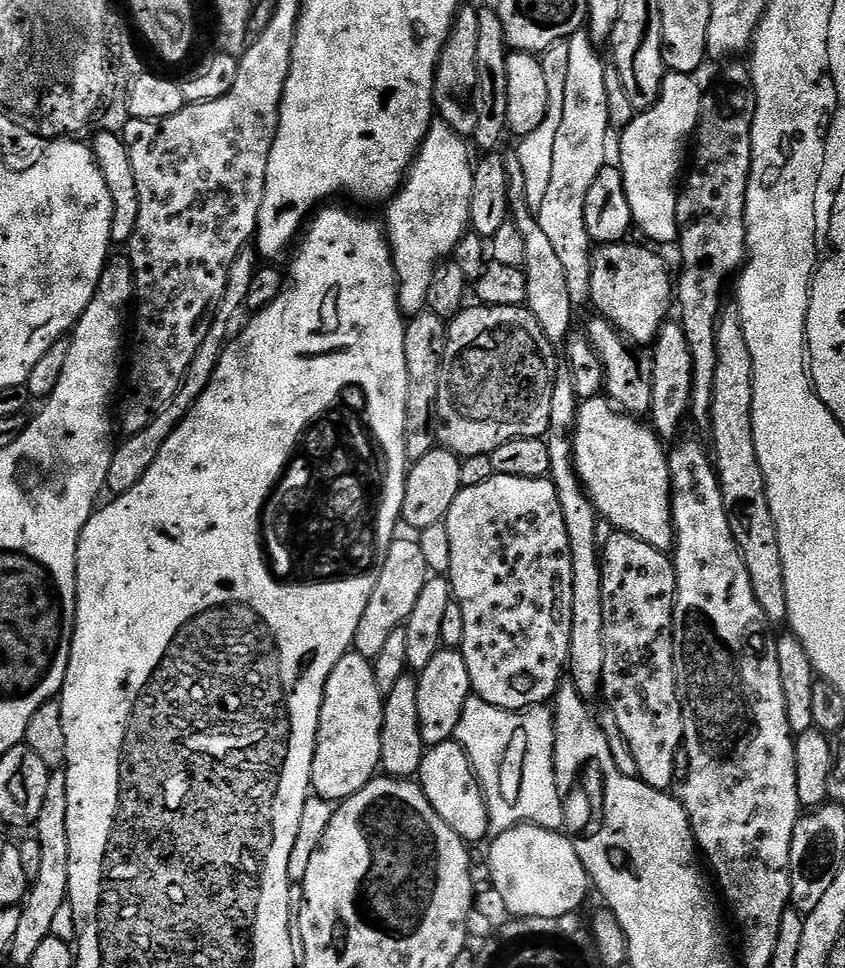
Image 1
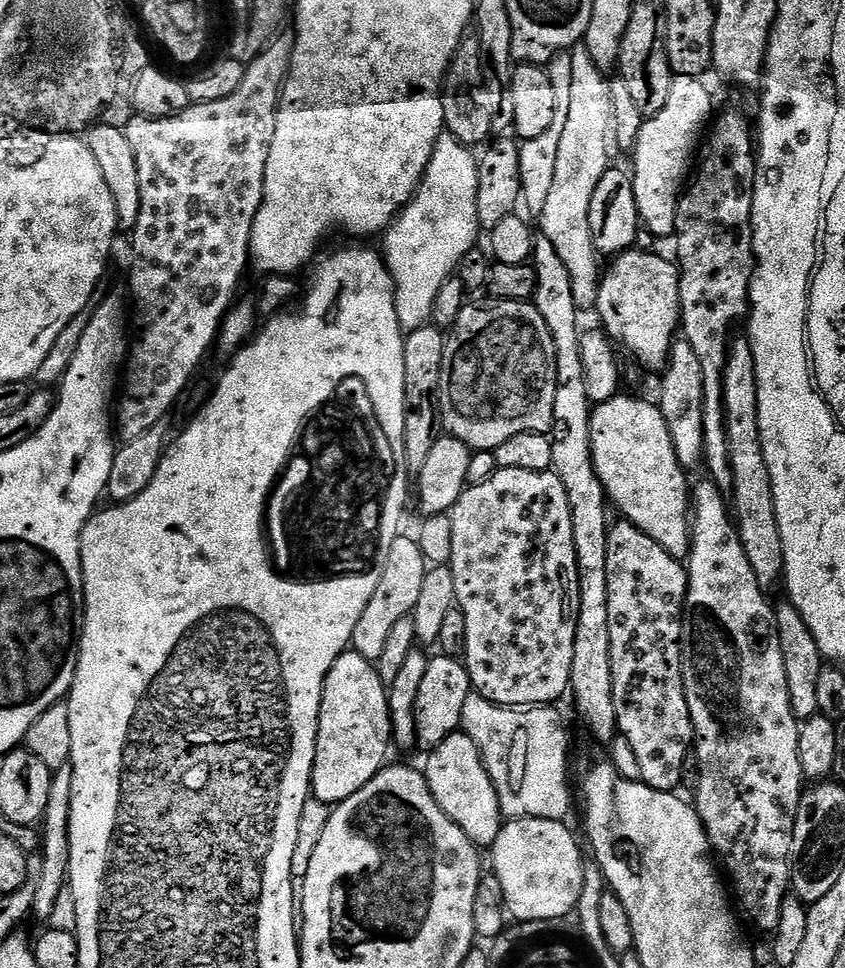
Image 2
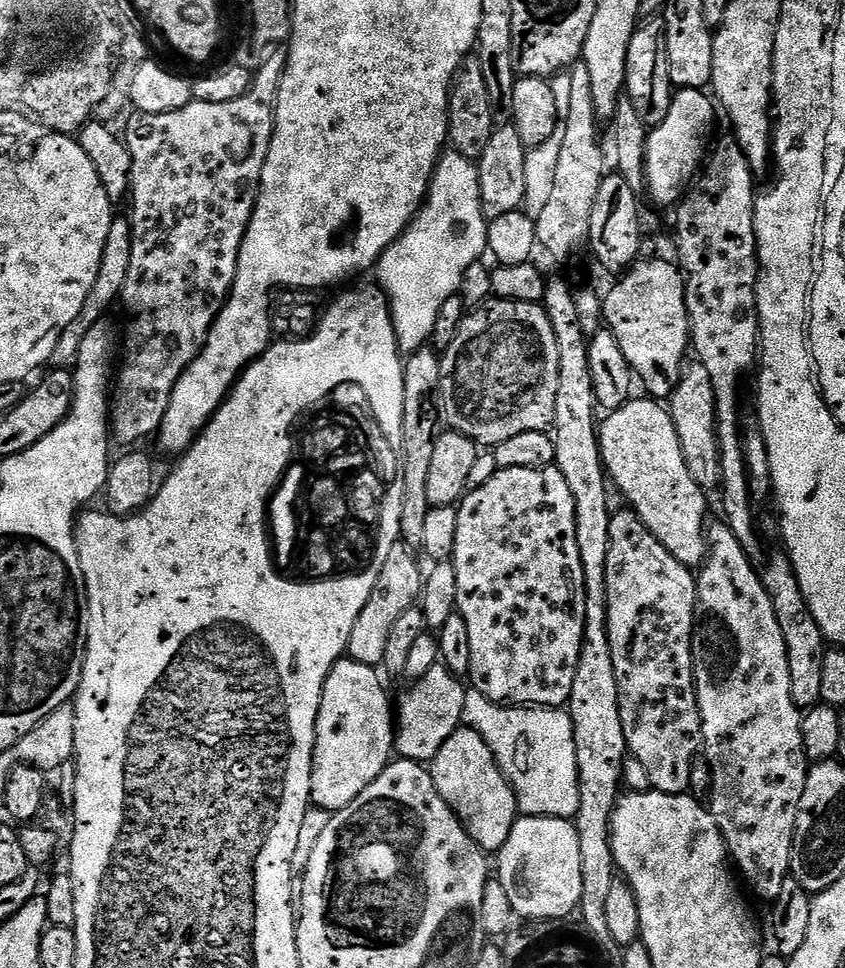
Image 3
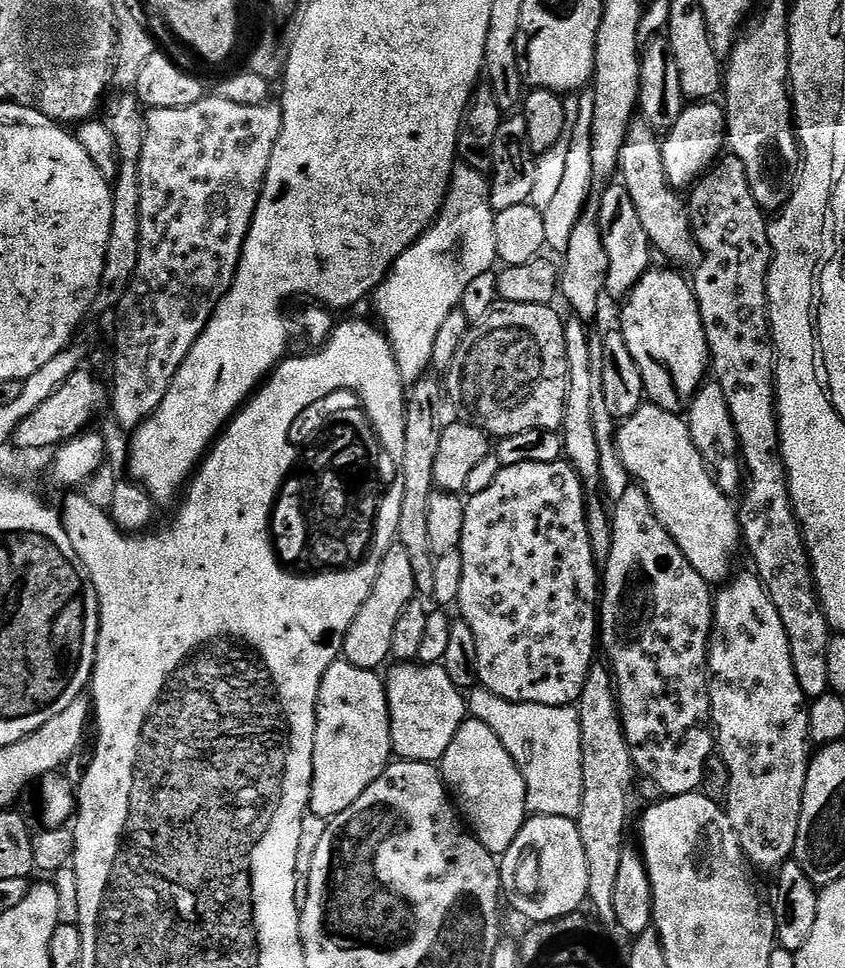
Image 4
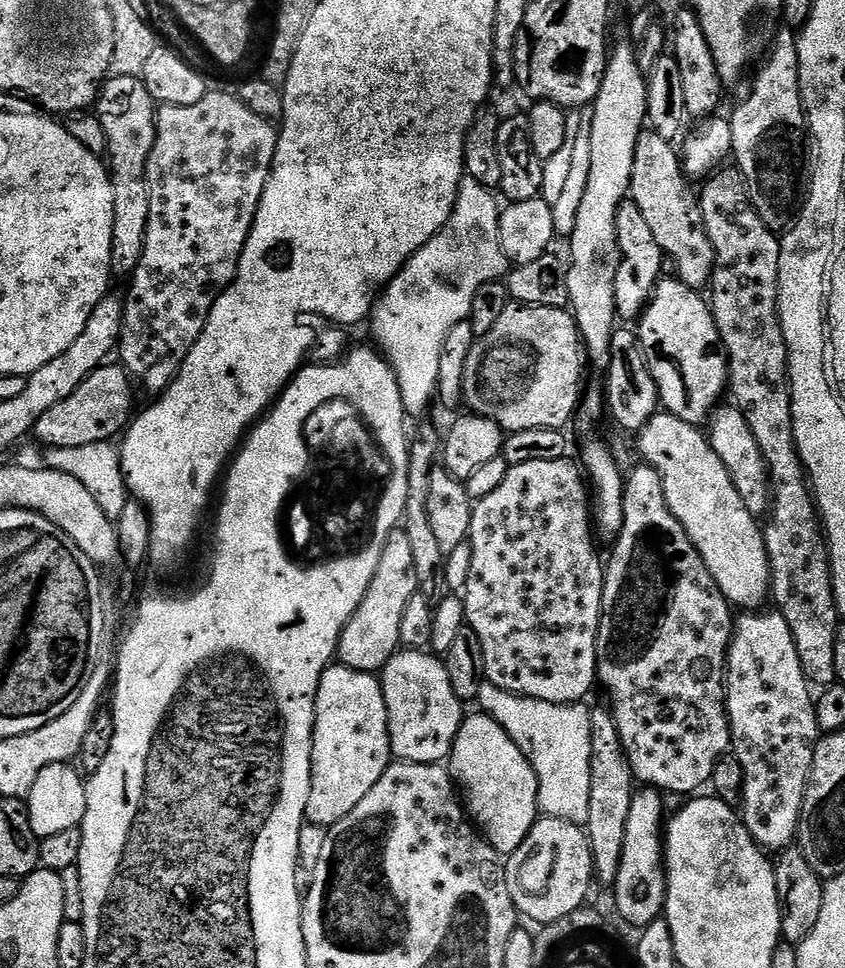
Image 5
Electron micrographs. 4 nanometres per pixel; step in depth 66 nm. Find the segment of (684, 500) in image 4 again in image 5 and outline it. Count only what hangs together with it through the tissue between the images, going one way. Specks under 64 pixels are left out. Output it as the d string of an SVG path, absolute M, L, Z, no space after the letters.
M663 410L657 411L638 434L640 456L644 459L641 461L660 475L664 501L670 514L674 514L676 521L684 527L692 549L702 558L710 578L714 580L716 588L724 595L725 600L729 605L736 607L737 604L740 610L756 610L763 605L760 603L764 599L769 599L772 583L764 536L757 517L750 514L745 502L739 497L732 482L732 475L727 472L722 458L711 448L705 433L700 431L697 425L682 422L682 418L671 416Z

